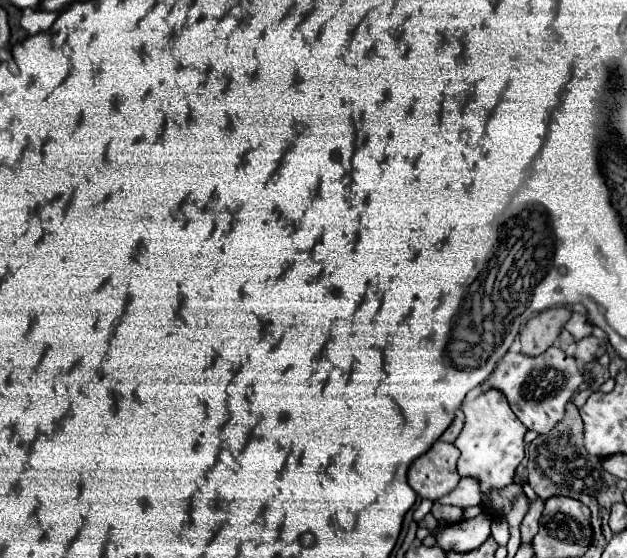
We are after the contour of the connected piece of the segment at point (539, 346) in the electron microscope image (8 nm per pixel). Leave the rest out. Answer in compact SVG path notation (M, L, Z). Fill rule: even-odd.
M565 306L549 308L549 310L543 310L541 314L533 316L523 326L523 336L519 334L521 352L529 354L529 356L543 354L557 340L559 330L565 326L565 322L569 318L571 318L571 310Z

